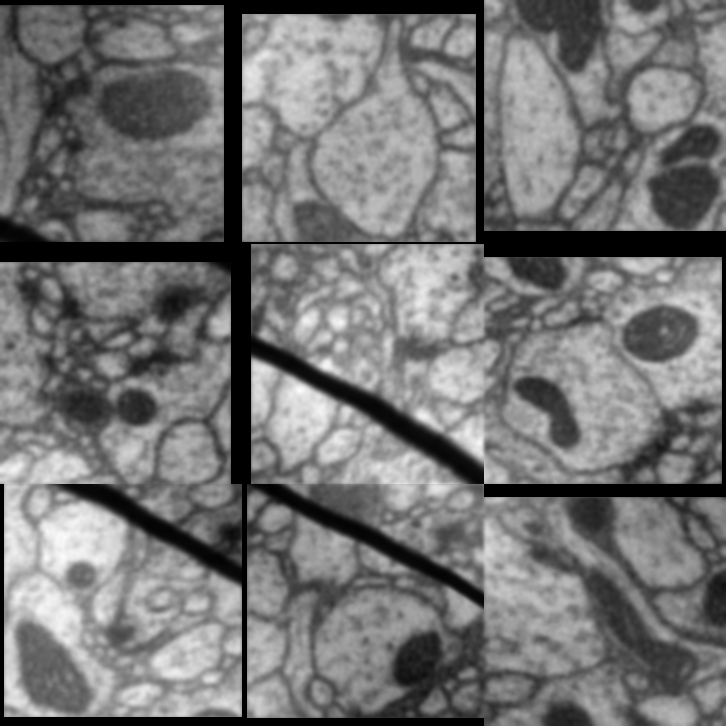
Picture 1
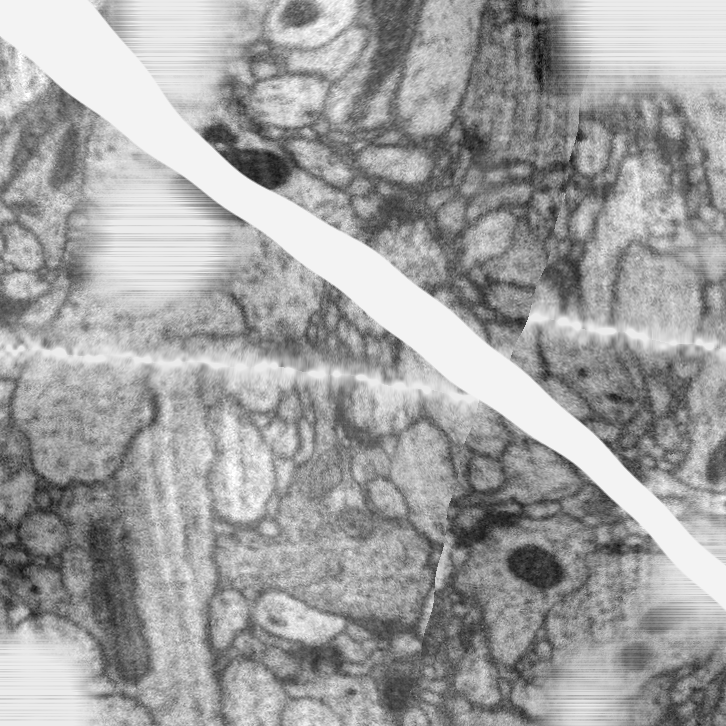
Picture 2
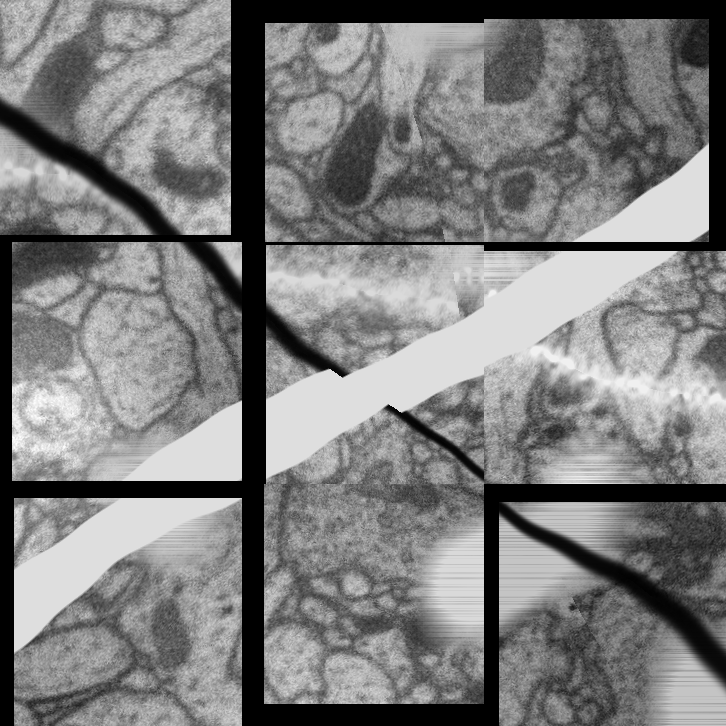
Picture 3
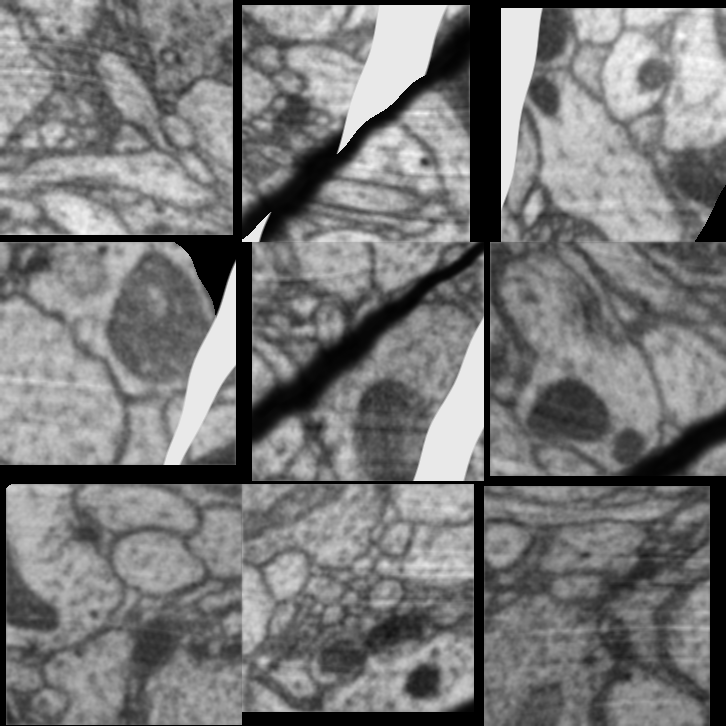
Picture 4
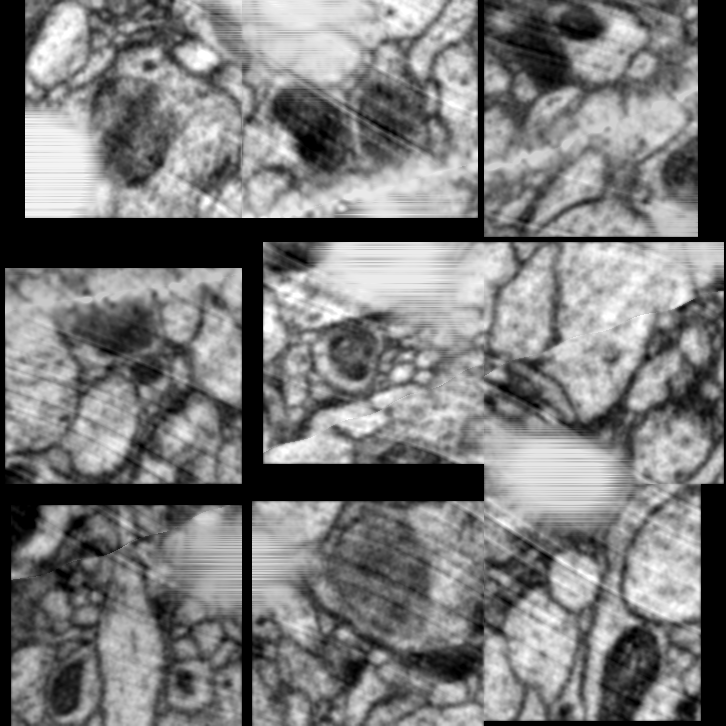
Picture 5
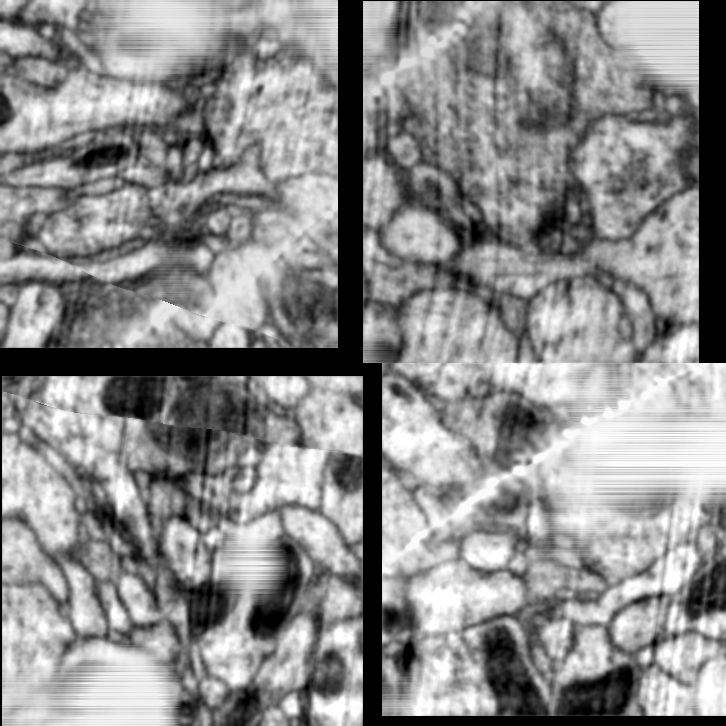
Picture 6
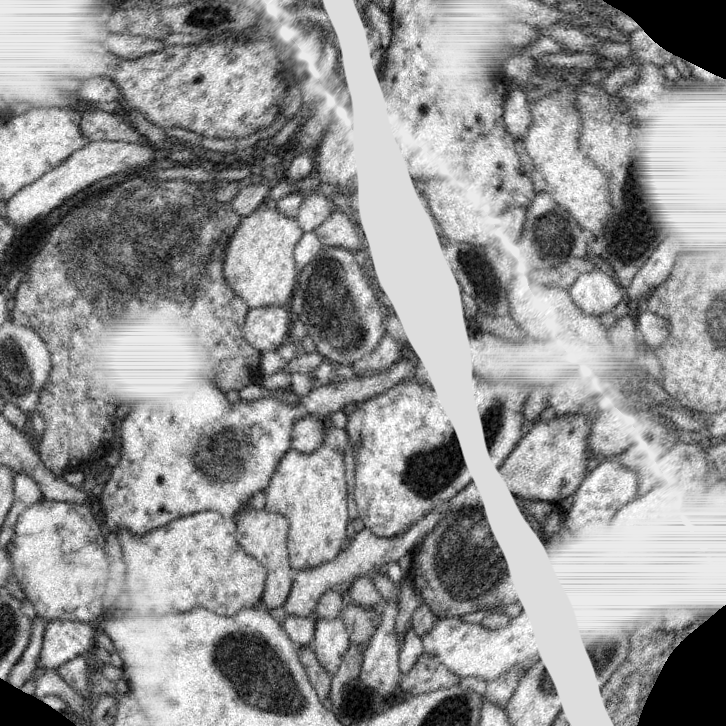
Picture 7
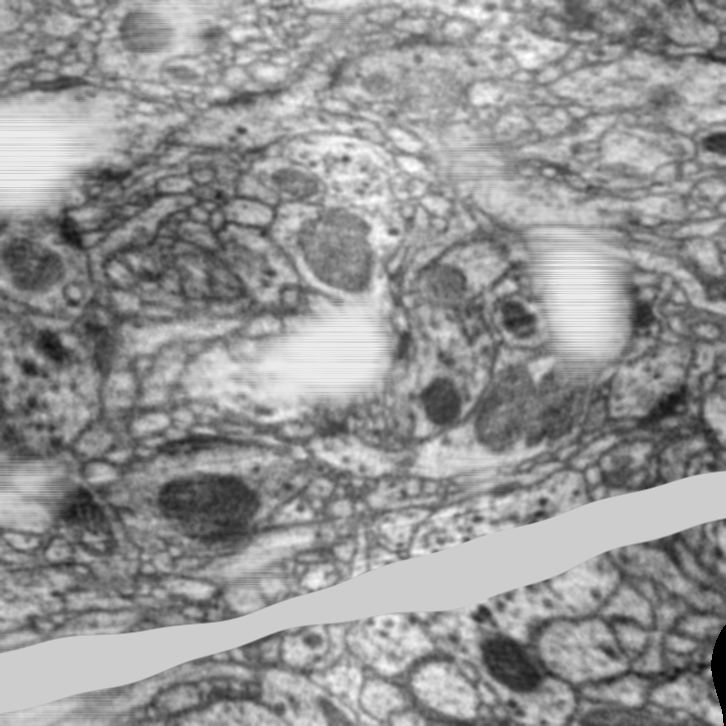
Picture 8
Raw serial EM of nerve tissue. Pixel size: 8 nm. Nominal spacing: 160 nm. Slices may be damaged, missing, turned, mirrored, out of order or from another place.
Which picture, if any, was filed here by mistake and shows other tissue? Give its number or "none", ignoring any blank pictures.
8

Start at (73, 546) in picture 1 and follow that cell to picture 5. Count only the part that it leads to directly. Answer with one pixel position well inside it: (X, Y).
(109, 423)

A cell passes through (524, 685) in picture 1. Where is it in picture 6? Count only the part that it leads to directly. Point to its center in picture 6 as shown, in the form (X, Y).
(182, 549)

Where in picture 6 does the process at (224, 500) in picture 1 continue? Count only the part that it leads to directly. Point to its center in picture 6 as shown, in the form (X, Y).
(490, 551)

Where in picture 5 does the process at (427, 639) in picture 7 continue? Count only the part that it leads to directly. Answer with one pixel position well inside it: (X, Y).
(380, 7)

